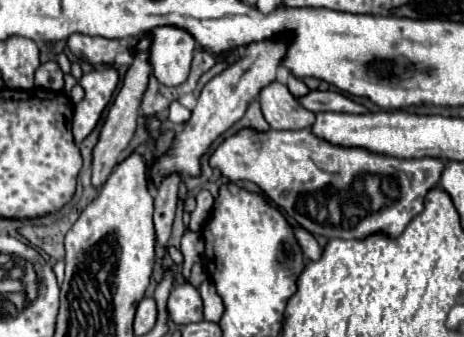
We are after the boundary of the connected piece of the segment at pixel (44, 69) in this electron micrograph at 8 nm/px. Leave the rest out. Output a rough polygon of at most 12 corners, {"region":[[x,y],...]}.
{"region":[[55,61],[35,71],[35,85],[47,91],[63,89],[63,71]]}

